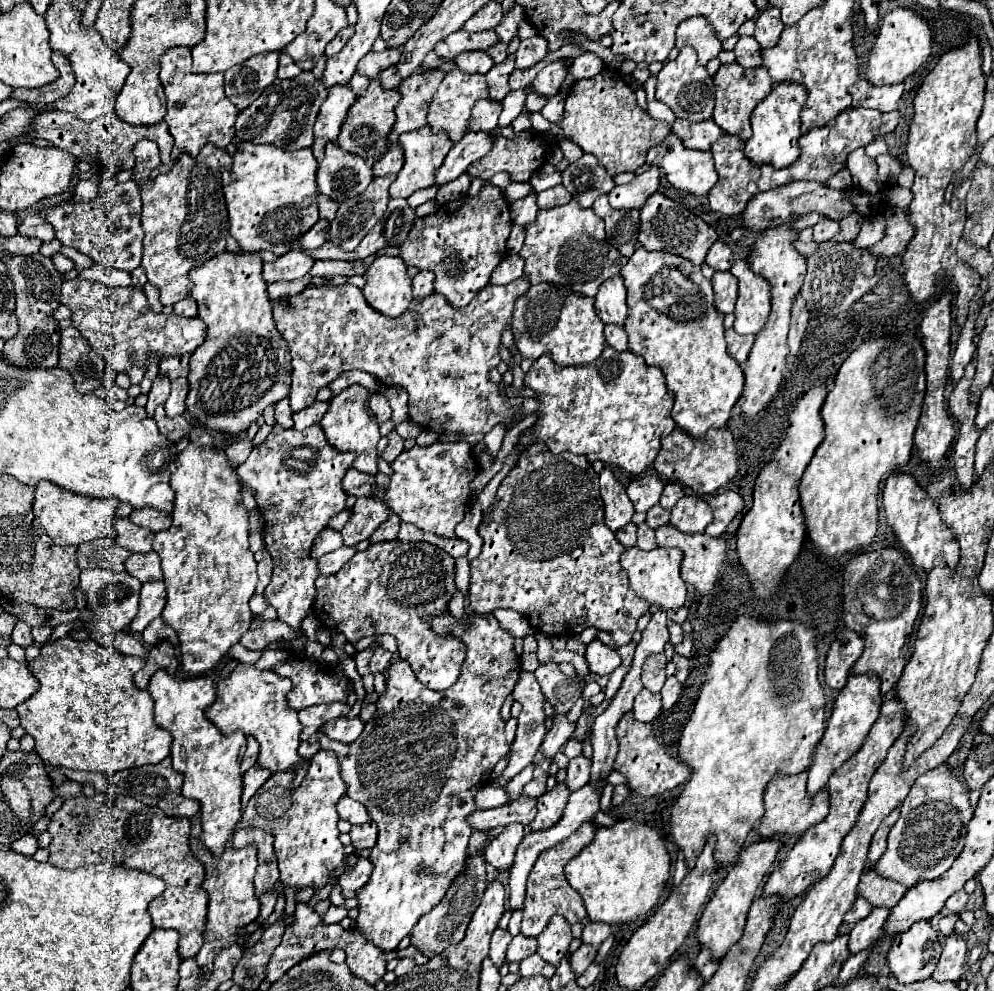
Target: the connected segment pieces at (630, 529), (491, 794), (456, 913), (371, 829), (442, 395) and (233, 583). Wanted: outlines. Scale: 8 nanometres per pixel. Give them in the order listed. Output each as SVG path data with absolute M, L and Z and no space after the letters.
M629 522L629 524L625 524L621 530L617 530L615 532L615 536L617 536L617 540L625 546L625 548L631 548L631 546L635 546L635 532L637 532L637 526L633 524L633 522Z
M489 783L481 787L474 798L474 802L480 810L502 806L506 804L507 800L508 794L505 792L504 788L495 788Z
M483 856L469 860L469 868L465 868L465 874L455 880L455 884L447 890L445 898L415 924L415 928L411 930L411 944L421 954L425 954L427 958L433 958L433 956L441 954L447 946L459 944L463 940L465 928L467 928L467 924L469 924L469 920L471 920L471 916L473 916L475 908L479 906L481 896L485 892L485 886L487 886L485 874L487 872L485 872Z
M373 820L359 824L359 826L351 826L351 844L355 846L355 850L367 850L373 848L377 842L377 824Z
M523 278L511 282L509 286L487 284L465 308L455 308L445 300L445 296L431 294L423 300L413 300L397 318L387 318L371 308L363 292L353 284L327 284L321 288L307 284L299 294L271 300L277 330L287 340L291 352L291 410L299 412L311 406L317 392L325 384L331 384L341 372L363 370L377 376L383 384L405 388L409 394L409 404L423 406L409 408L409 420L421 428L437 434L487 434L495 424L507 422L507 418L513 416L513 410L507 408L499 396L499 386L489 380L489 372L501 362L497 348L501 342L501 332L511 320L513 302L527 292L527 288L529 284Z
M189 444L177 456L177 470L174 468L172 473L170 486L175 490L175 498L157 498L157 510L172 513L175 499L173 524L153 538L153 550L161 558L163 582L167 586L167 604L161 616L179 636L183 672L197 676L211 670L249 630L253 618L249 598L257 586L257 562L247 542L249 514L241 502L241 482L235 468L227 464L225 454L217 448L197 448Z

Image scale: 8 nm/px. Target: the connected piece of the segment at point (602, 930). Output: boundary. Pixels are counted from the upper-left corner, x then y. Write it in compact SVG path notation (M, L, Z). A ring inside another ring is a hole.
M585 920L585 930L583 930L583 936L581 936L581 942L591 944L591 946L601 946L603 940L607 940L611 934L613 934L611 926L595 924L595 922Z

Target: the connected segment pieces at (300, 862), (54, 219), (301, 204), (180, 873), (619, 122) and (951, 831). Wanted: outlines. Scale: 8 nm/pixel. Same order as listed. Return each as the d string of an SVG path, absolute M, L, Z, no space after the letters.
M319 750L313 758L309 758L307 776L297 788L291 788L291 778L287 772L277 772L249 800L247 808L243 810L241 826L259 828L273 834L275 856L281 872L279 880L283 886L297 890L313 888L313 892L319 892L327 884L331 872L341 866L345 852L339 840L339 816L335 804L343 794L345 782L339 774L337 756L329 750Z
M133 180L117 184L113 190L97 196L95 200L89 200L87 204L63 202L57 208L51 208L47 214L49 224L55 228L57 238L65 246L79 250L93 262L119 268L125 272L133 272L141 264L143 230L139 218L141 218L141 192Z
M237 144L231 170L223 170L223 192L229 210L229 232L243 252L271 250L281 256L291 248L299 248L303 232L319 220L315 172L317 160L311 148L287 152L271 144Z
M79 794L65 798L63 806L53 814L47 826L47 832L53 838L49 844L49 862L65 870L77 870L95 862L115 862L117 866L137 868L161 878L167 888L149 904L153 926L177 930L181 934L179 954L181 958L191 958L203 944L207 894L201 890L205 878L203 866L189 850L189 830L189 818L167 816L157 806L145 806L131 796L97 794L87 798L85 794Z
M613 70L599 72L593 78L577 80L565 100L565 114L559 122L563 136L573 140L583 152L597 156L599 164L611 174L635 172L647 156L647 150L665 140L671 132L667 122L653 120L637 106L635 92Z
M947 764L933 768L915 780L911 792L901 804L901 816L895 822L895 828L889 832L887 850L877 862L875 870L885 878L903 884L905 888L911 888L921 880L939 878L945 870L951 868L963 850L963 840L971 816L973 808L969 804L969 792L961 778L955 776Z

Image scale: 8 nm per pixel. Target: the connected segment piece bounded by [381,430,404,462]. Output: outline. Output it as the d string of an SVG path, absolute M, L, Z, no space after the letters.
M391 430L389 432L389 444L387 444L387 448L385 448L385 452L381 454L387 462L393 462L401 452L404 450L404 440L395 432L395 430Z

